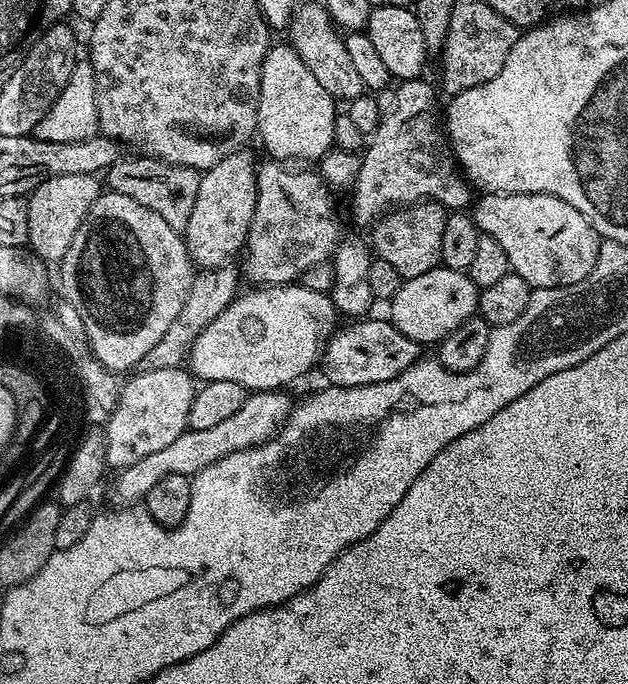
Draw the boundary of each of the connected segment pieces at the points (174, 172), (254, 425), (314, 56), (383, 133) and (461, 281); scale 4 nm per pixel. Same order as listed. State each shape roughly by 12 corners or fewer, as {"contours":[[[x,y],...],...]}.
{"contours":[[[132,154],[106,173],[126,194],[183,234],[201,173]],[[284,390],[253,391],[230,418],[115,473],[113,505],[139,505],[166,478],[191,478],[266,443],[293,410]],[[301,3],[292,49],[337,102],[365,95],[323,3]],[[395,85],[363,149],[352,216],[473,203],[437,89]],[[441,266],[401,283],[390,319],[436,346],[477,315],[467,272]]]}

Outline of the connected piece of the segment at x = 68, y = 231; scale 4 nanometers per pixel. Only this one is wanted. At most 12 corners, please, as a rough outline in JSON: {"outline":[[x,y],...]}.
{"outline":[[58,174],[28,193],[31,255],[63,260],[102,184]]}

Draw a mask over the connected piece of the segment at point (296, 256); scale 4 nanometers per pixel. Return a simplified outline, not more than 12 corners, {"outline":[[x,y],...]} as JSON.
{"outline":[[256,169],[243,279],[295,284],[342,239],[319,171]]}

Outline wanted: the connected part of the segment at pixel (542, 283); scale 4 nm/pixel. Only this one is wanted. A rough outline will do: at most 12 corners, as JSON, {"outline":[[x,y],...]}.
{"outline":[[484,194],[470,215],[533,289],[594,270],[602,237],[570,202]]}

